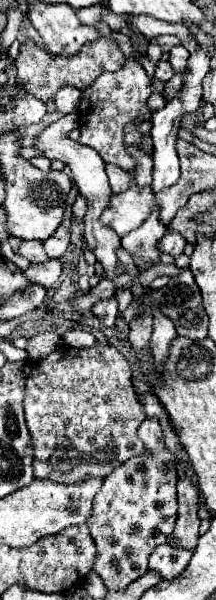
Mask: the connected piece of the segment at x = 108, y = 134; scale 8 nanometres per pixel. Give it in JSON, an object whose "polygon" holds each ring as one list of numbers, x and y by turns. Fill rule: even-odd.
{"polygon":[[129,59,121,71,117,73,105,73,101,75,91,87,87,87,81,95,81,137,79,141,83,145,93,147,105,163,113,163,121,169,135,167,133,157,125,151,125,141,123,141,123,127,131,123,133,119,151,119,149,109,147,109,147,99,151,95,151,79,147,77,145,69,139,65,137,59]]}

